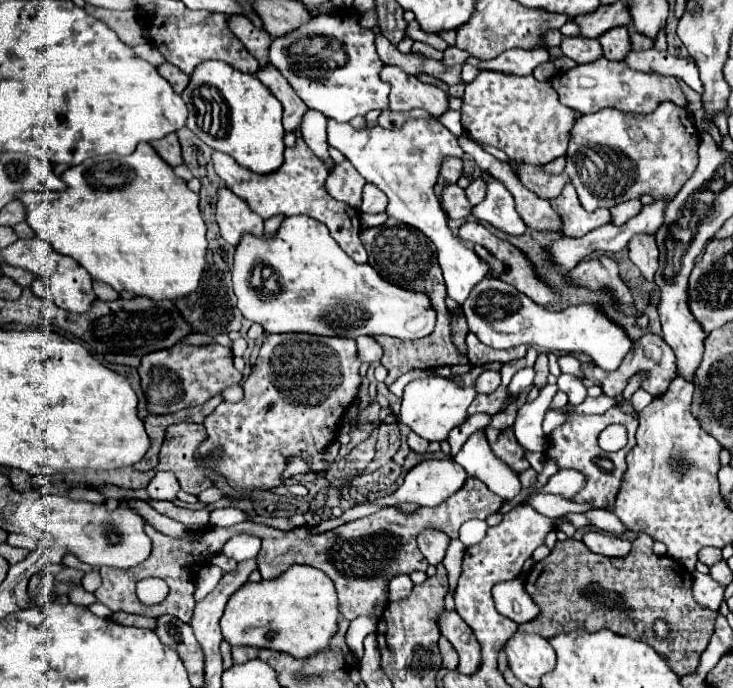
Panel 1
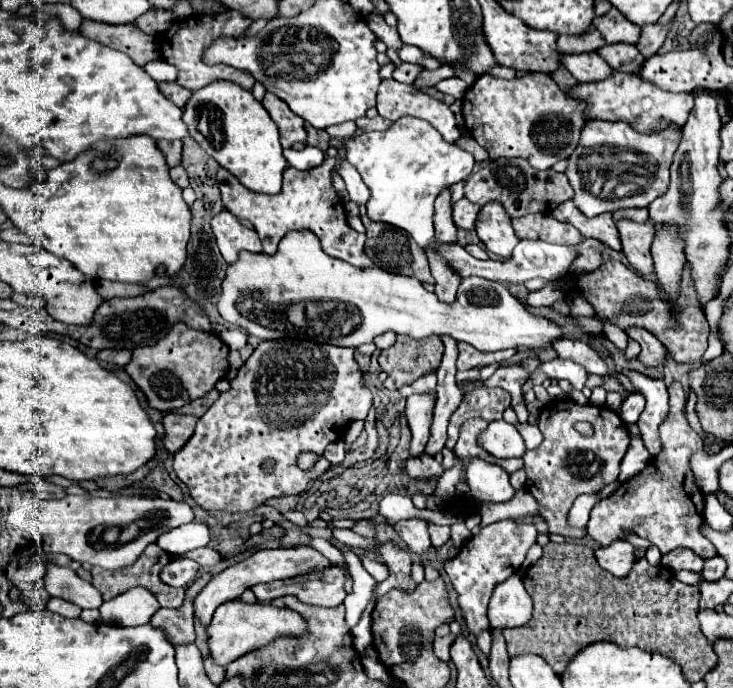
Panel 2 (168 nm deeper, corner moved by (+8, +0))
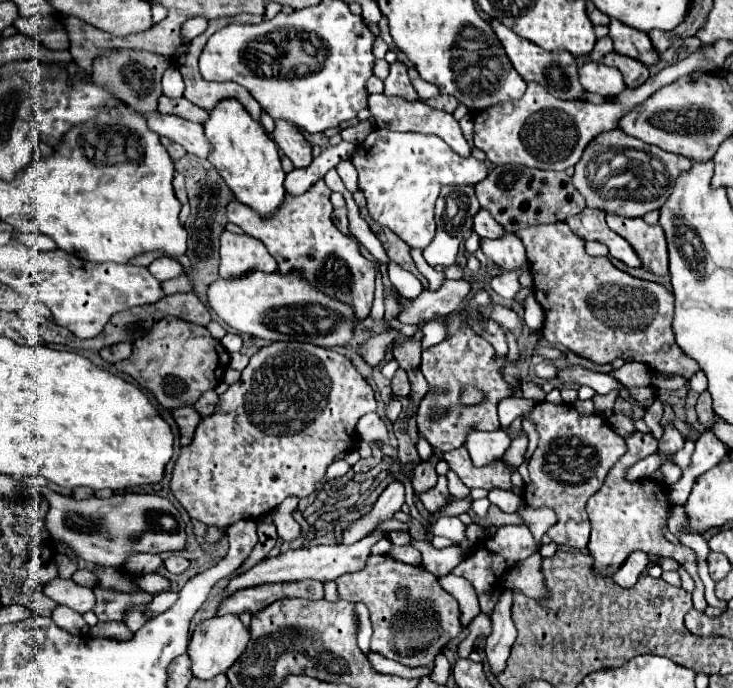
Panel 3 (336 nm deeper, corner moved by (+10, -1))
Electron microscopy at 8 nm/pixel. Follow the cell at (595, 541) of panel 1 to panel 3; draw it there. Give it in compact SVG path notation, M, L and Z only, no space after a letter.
M633 551L633 555L629 555L629 559L625 559L625 563L621 567L617 567L617 571L613 573L613 581L621 587L633 587L637 577L645 571L649 559L647 553L643 551Z

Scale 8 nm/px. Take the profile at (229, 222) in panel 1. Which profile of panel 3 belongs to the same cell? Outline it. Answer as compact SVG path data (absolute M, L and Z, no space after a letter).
M223 231L221 233L221 267L219 267L219 275L223 279L233 279L233 277L241 277L249 271L277 271L277 263L275 259L269 255L267 247L259 241L253 239L251 235L237 235L231 231Z

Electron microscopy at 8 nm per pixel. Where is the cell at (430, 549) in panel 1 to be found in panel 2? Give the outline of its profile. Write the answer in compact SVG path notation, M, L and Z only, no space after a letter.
M409 518L409 520L399 520L393 524L395 532L399 536L403 536L401 540L409 546L411 552L423 556L429 552L431 548L431 540L429 540L429 532L427 532L427 522L419 520L419 518Z

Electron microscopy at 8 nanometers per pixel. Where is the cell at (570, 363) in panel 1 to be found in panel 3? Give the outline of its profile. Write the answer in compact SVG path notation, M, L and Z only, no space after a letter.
M613 389L611 393L607 393L607 395L595 395L593 397L593 403L595 403L595 411L599 413L599 415L603 415L605 419L609 419L611 417L611 413L613 413L613 403L615 403L615 399L617 399L617 395L619 395L619 391L617 389Z

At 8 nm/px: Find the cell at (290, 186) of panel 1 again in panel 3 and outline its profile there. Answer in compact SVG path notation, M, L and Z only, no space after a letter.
M319 179L303 195L287 193L281 207L267 217L257 215L255 211L249 211L249 207L245 207L243 203L231 199L227 207L227 219L239 225L247 235L259 239L277 261L281 273L299 269L317 289L349 301L355 307L357 319L365 319L371 311L375 291L373 261L363 257L361 249L333 225L333 205L329 197L331 189L325 185L323 179Z

